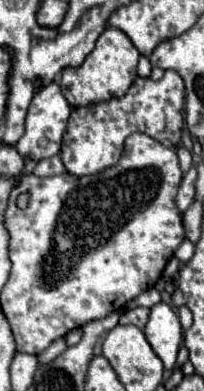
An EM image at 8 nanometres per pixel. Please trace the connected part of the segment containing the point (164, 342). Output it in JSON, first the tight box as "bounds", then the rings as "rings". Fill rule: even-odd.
{"bounds":[143,303,183,371],"rings":[[[157,303],[155,307],[151,307],[149,321],[143,331],[153,351],[161,357],[164,369],[171,371],[183,339],[183,329],[177,313],[167,303]]]}

